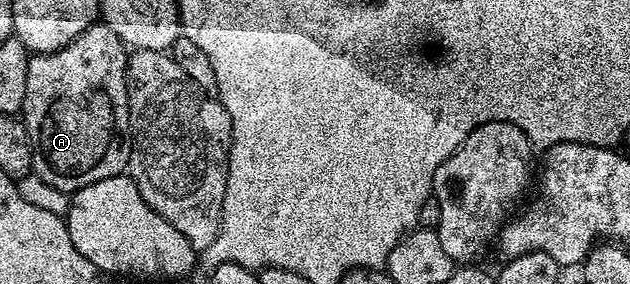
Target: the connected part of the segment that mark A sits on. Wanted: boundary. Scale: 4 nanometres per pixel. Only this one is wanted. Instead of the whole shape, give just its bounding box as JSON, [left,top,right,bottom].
[20,21,129,193]

